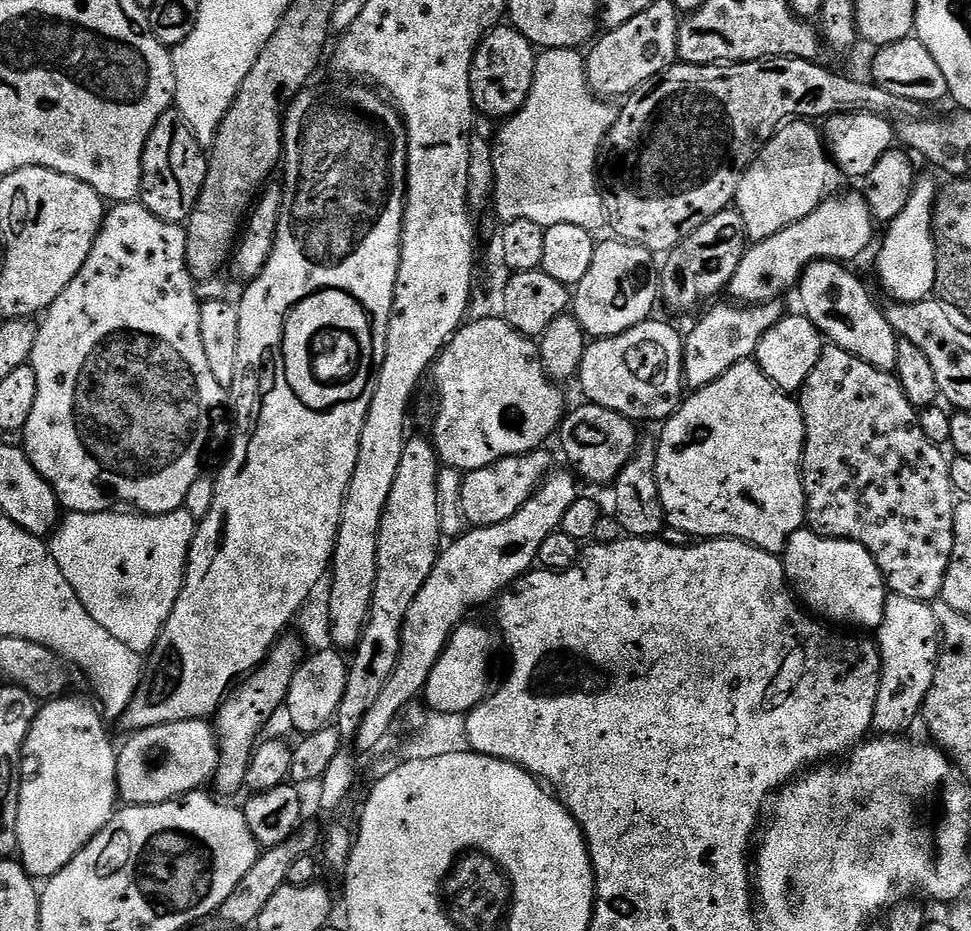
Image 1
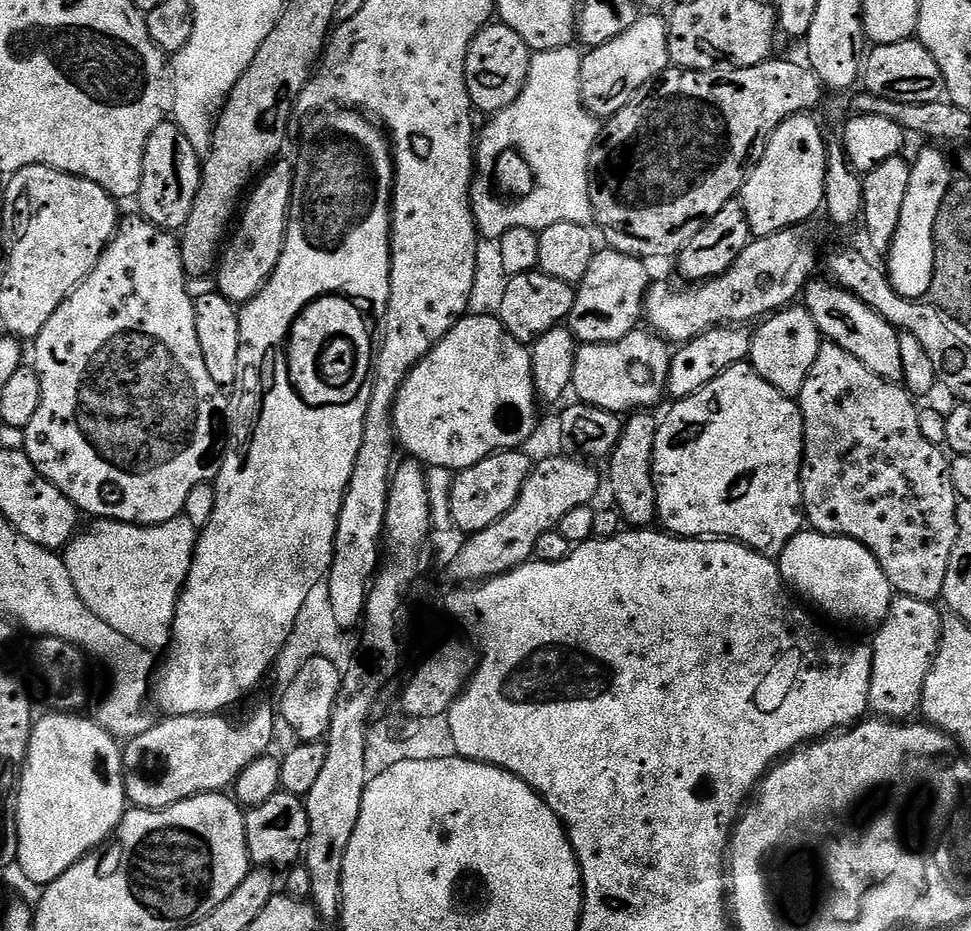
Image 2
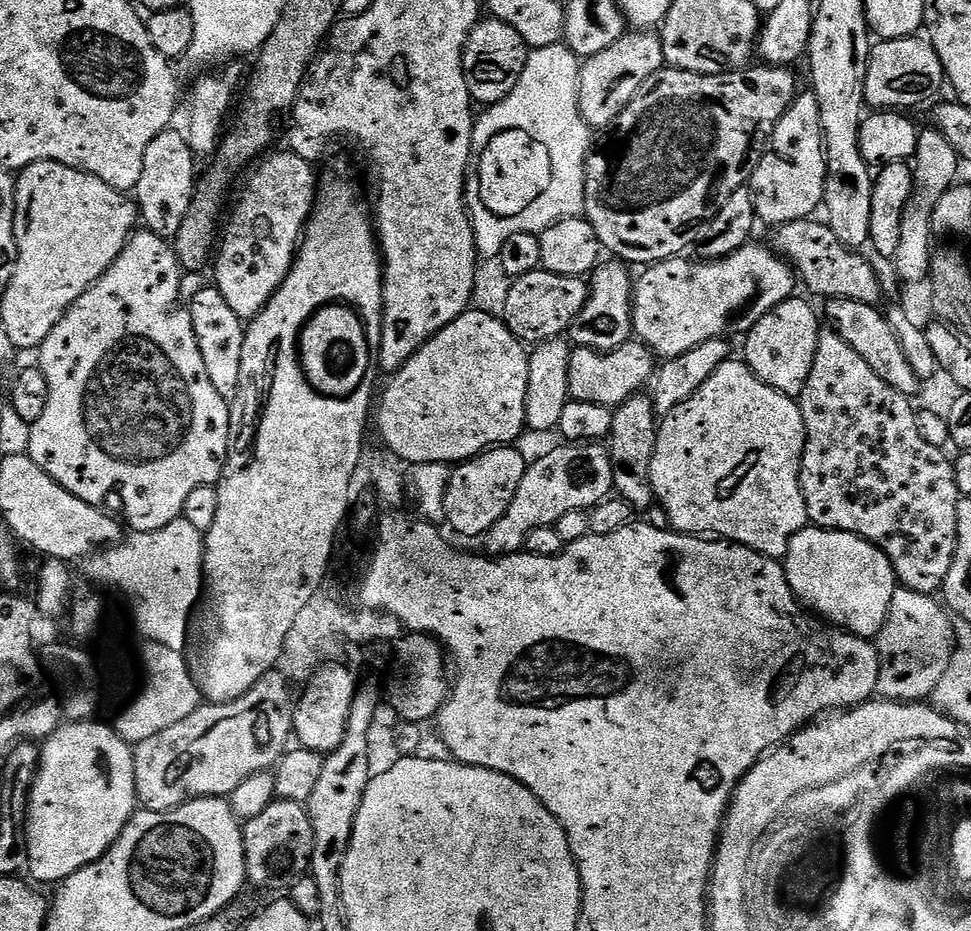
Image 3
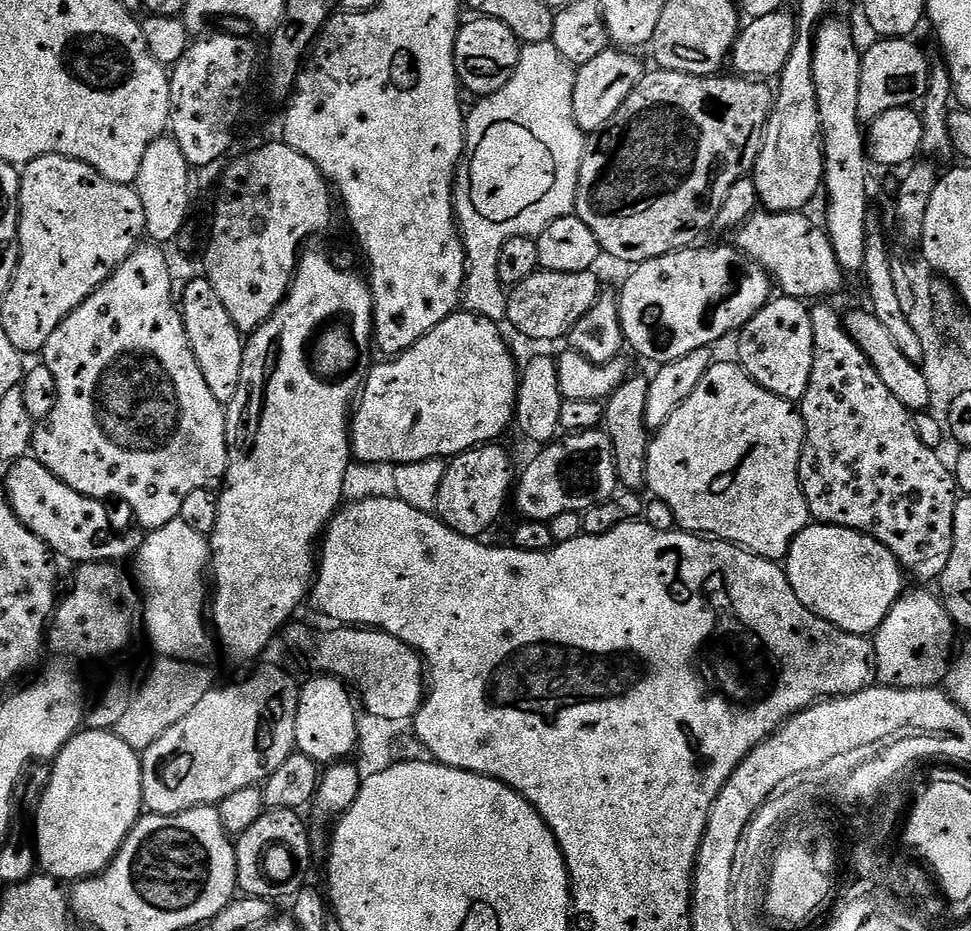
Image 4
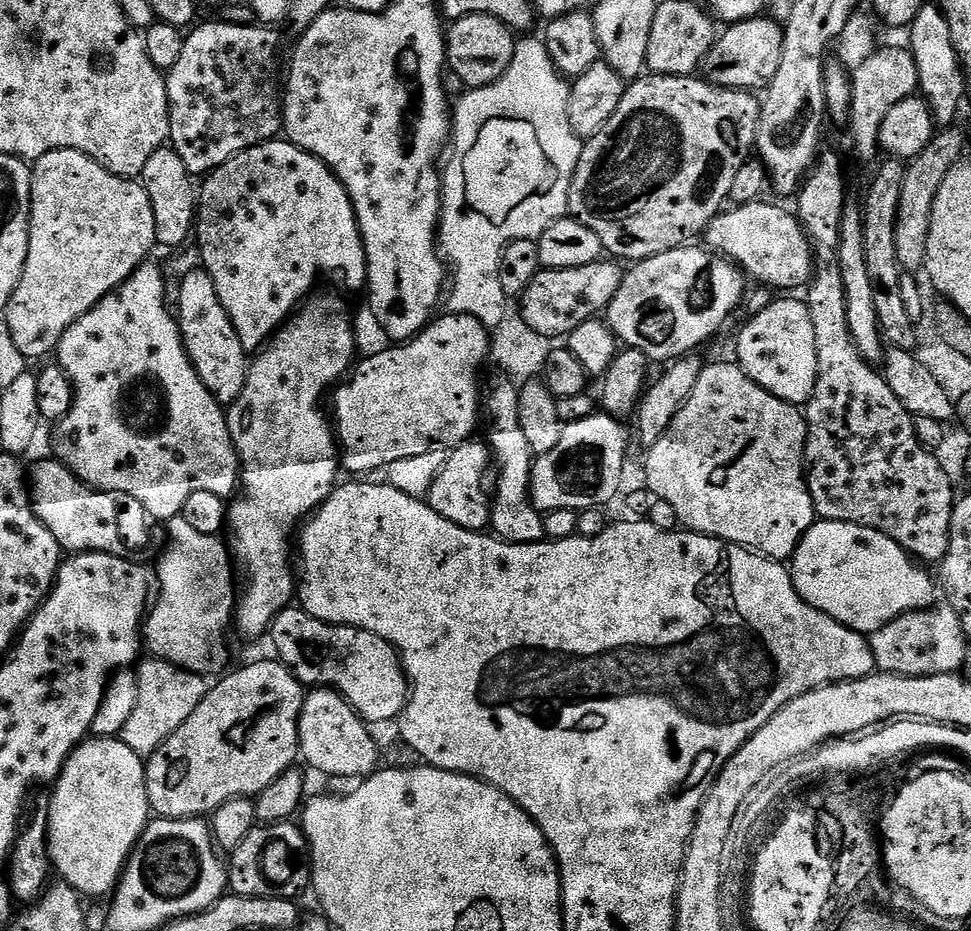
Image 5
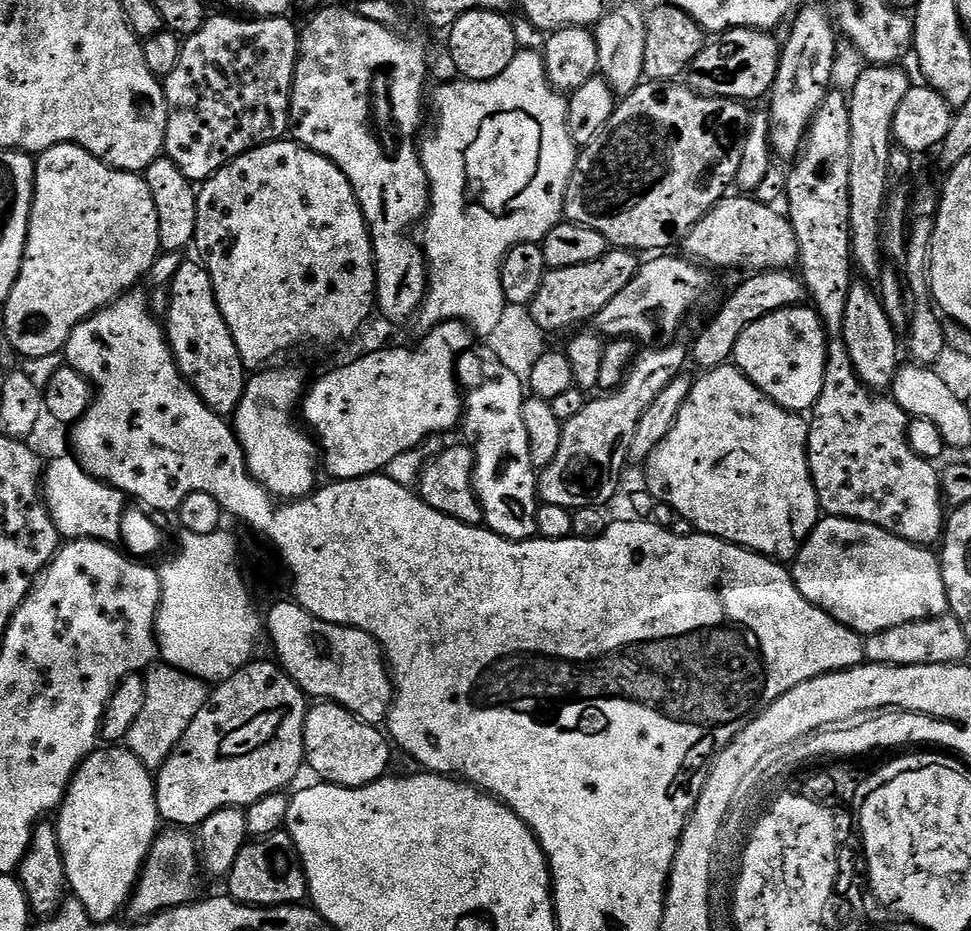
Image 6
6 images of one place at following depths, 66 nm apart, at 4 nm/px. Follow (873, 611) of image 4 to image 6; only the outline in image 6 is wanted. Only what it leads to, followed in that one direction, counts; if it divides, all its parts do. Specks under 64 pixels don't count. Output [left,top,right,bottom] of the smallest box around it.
[790,516,949,637]

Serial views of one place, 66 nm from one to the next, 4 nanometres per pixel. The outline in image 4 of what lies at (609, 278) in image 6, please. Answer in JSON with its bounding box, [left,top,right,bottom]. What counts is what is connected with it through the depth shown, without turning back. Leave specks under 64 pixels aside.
[507,270,602,339]

